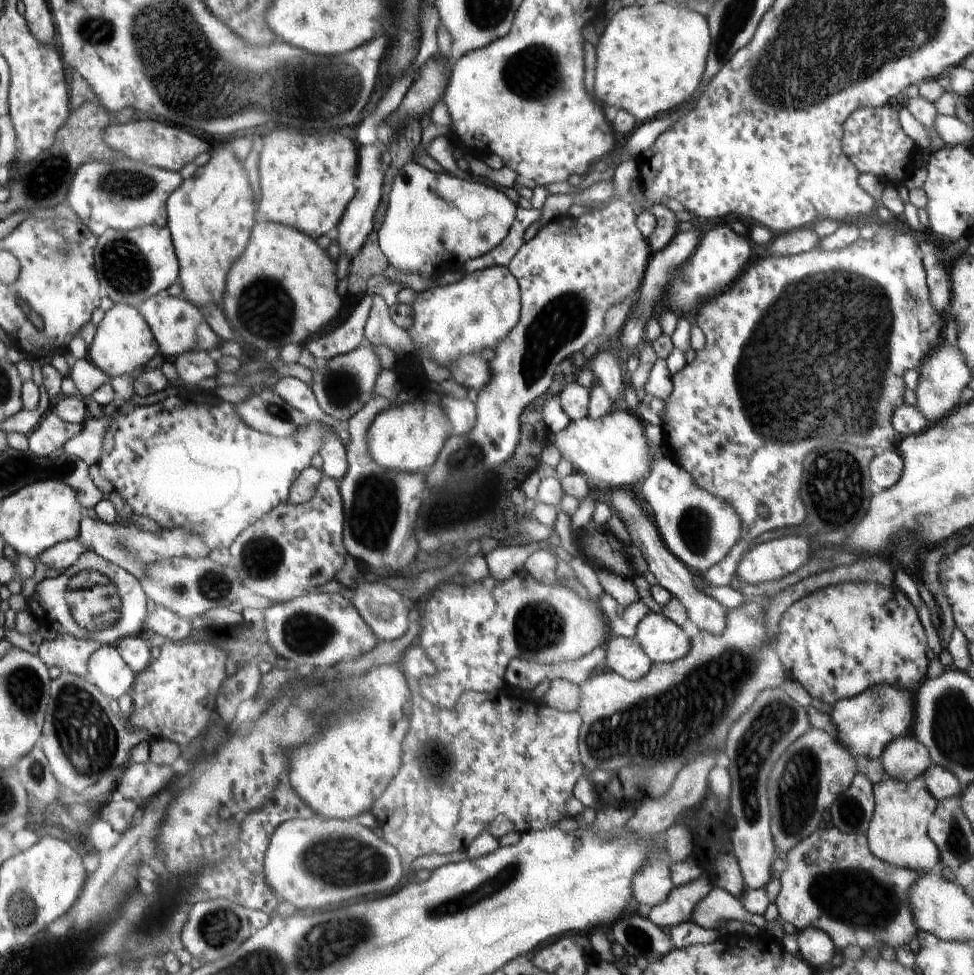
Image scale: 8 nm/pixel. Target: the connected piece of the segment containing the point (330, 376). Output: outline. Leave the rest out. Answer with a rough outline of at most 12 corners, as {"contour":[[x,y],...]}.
{"contour":[[356,350],[315,358],[318,406],[346,424],[375,396],[380,356]]}

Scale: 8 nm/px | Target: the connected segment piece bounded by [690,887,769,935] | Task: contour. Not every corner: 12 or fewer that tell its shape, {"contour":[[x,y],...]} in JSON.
{"contour":[[713,887],[694,906],[690,919],[703,929],[720,920],[742,920],[769,932],[764,915]]}

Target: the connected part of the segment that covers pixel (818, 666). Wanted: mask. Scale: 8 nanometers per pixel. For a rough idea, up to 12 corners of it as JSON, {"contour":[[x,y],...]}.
{"contour":[[894,582],[837,584],[781,616],[786,678],[830,706],[914,692],[928,649]]}

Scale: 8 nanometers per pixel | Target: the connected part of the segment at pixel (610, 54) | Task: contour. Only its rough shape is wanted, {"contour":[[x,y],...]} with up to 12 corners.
{"contour":[[686,5],[614,11],[594,98],[638,128],[702,80],[709,22]]}

